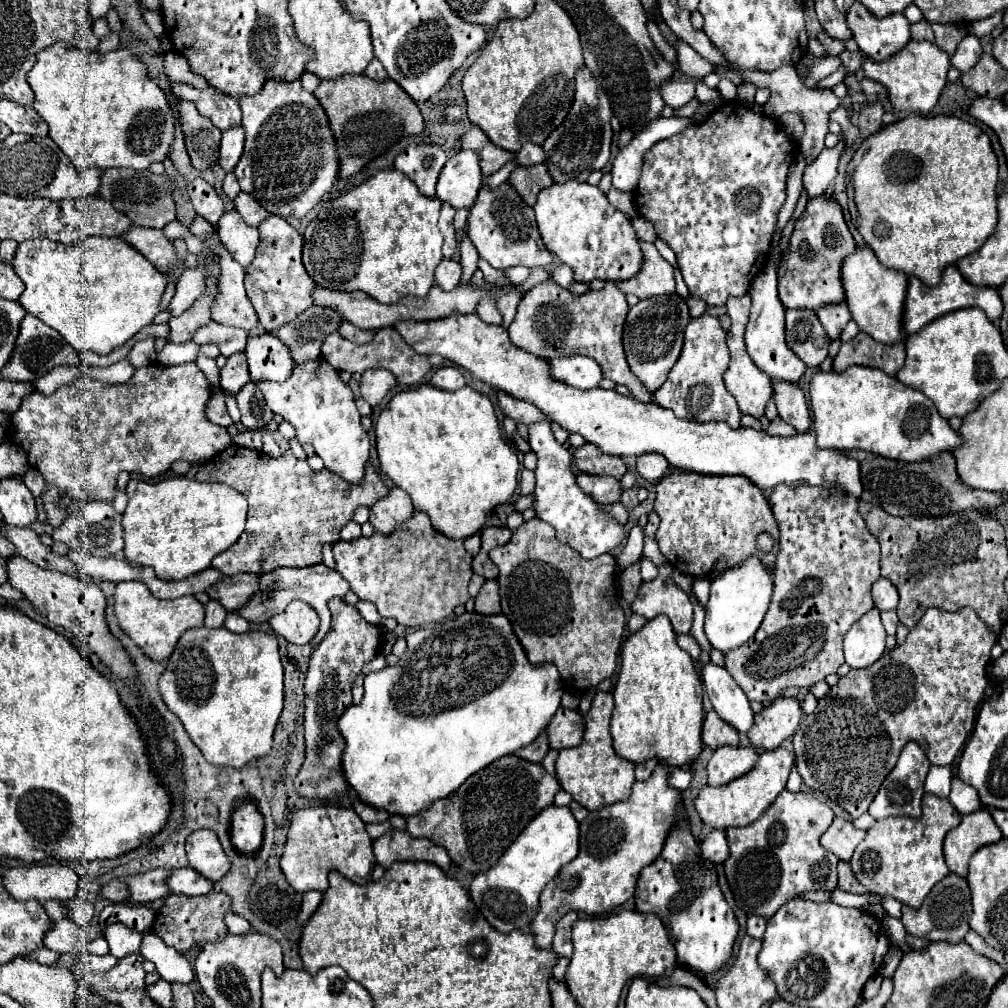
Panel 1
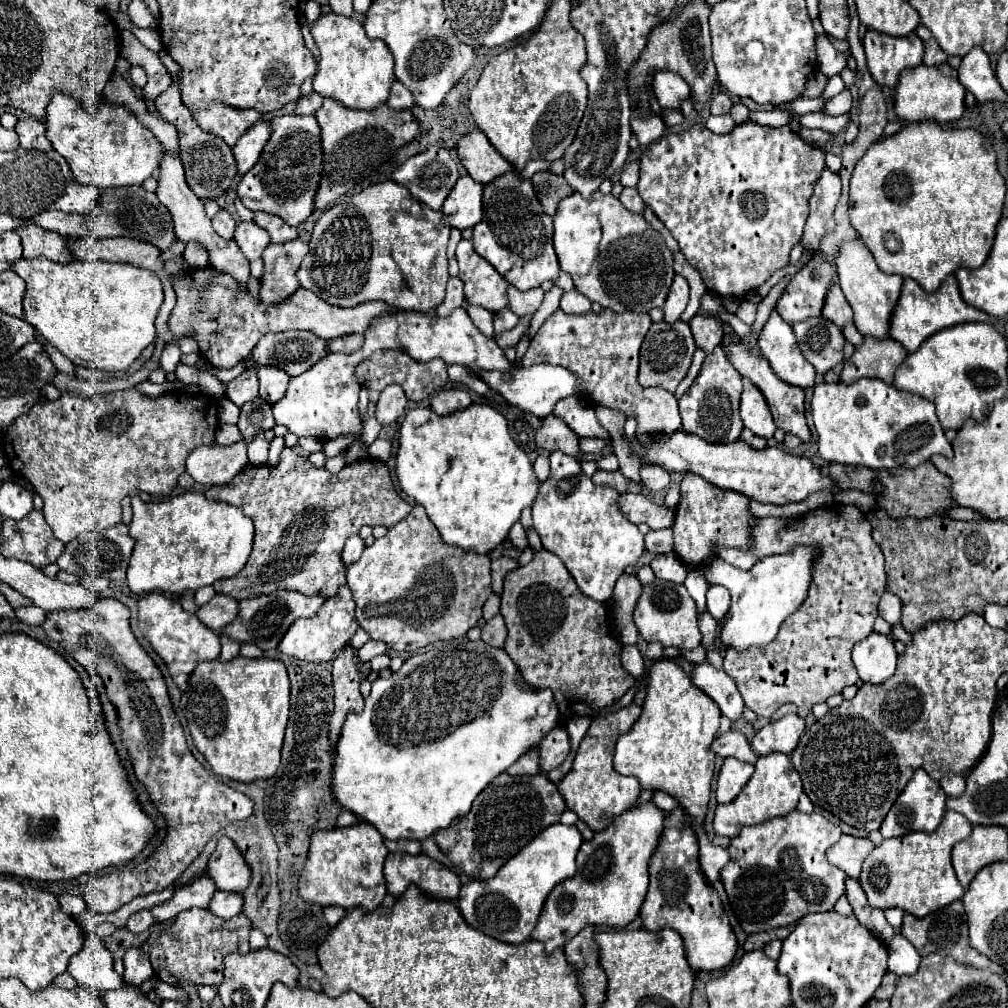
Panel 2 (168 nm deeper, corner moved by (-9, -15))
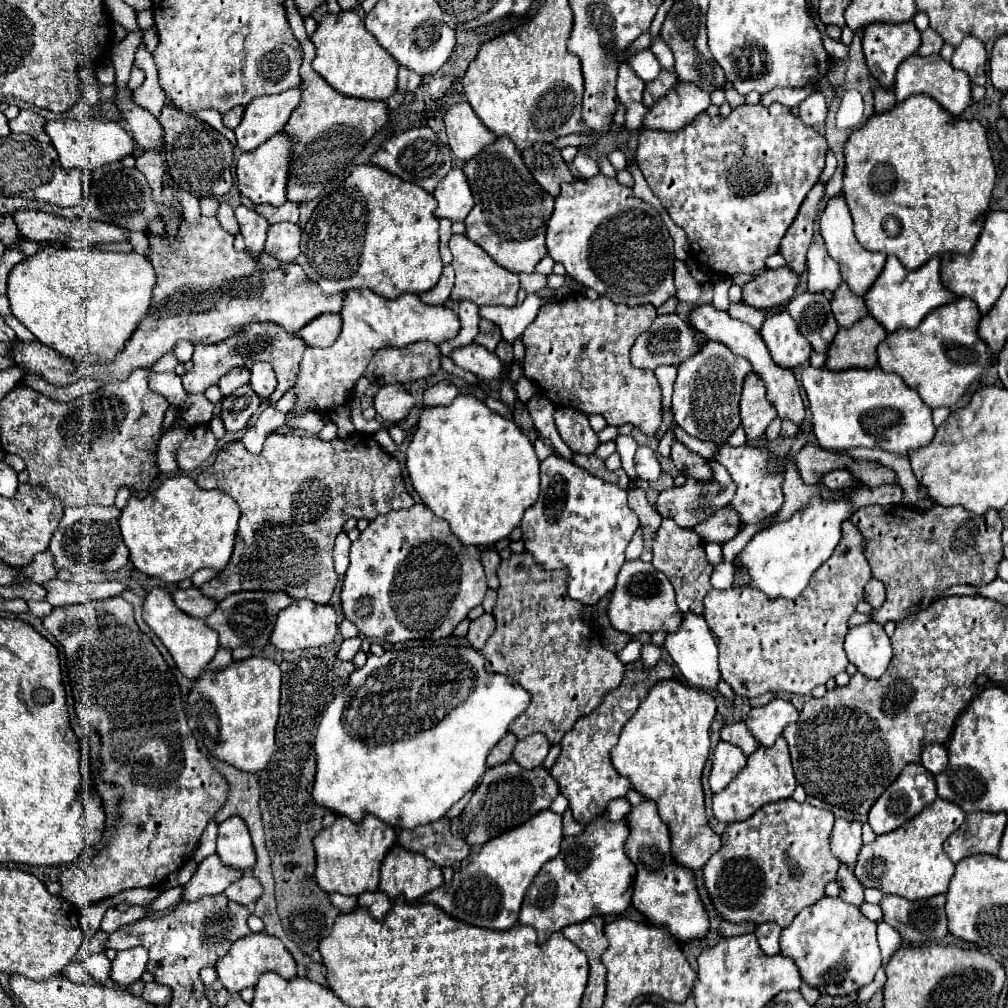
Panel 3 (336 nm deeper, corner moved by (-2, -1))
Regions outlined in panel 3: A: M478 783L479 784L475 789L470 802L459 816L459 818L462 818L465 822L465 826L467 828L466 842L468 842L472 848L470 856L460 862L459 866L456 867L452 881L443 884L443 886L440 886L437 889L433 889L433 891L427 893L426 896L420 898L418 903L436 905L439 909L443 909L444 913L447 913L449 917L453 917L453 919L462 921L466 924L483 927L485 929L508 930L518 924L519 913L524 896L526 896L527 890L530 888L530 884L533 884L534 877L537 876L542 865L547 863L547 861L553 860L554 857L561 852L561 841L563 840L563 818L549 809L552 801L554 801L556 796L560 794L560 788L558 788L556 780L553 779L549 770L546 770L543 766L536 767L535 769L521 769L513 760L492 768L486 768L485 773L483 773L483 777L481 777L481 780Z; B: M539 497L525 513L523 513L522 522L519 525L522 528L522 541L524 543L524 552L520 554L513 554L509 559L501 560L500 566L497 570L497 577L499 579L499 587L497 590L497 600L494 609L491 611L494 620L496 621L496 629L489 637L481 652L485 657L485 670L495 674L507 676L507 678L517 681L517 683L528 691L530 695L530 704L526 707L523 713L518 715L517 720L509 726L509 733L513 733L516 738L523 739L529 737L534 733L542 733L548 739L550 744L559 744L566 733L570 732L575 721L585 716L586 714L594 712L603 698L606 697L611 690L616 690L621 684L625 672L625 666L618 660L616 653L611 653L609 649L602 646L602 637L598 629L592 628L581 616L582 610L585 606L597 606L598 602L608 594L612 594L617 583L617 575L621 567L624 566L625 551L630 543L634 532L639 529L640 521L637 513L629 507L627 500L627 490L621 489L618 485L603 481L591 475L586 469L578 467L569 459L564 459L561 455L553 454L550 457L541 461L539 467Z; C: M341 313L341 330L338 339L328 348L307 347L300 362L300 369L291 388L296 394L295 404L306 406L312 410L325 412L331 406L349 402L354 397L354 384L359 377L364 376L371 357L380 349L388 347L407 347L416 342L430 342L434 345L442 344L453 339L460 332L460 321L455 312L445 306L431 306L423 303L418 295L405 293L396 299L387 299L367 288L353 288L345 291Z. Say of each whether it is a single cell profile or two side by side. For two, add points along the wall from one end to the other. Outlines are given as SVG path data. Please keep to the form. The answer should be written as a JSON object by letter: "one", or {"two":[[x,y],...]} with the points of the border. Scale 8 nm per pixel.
{"A":{"two":[[548,809],[539,811],[524,823],[472,849]]},"B":{"two":[[524,552],[546,570],[564,570],[567,594],[584,606]]},"C":"one"}

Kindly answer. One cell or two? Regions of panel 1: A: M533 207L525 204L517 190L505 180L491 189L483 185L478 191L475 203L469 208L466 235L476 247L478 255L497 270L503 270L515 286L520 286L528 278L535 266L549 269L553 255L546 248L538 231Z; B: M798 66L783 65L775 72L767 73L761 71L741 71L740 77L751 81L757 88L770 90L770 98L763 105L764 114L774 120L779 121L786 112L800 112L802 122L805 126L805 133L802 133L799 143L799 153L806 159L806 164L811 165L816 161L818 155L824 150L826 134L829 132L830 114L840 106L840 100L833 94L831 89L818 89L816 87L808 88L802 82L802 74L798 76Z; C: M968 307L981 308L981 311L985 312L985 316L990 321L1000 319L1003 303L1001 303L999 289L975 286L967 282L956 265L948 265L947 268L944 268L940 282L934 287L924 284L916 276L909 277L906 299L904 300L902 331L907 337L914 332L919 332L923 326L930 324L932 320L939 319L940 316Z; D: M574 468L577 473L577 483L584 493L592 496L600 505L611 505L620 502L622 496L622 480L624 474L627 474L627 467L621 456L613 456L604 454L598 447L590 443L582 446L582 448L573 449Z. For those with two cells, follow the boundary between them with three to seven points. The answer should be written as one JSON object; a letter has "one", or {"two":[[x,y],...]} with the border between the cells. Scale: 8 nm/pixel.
{"A":{"two":[[531,269],[524,265],[512,265],[503,270]]},"B":"one","C":"one","D":{"two":[[578,472],[611,475],[619,480]]}}

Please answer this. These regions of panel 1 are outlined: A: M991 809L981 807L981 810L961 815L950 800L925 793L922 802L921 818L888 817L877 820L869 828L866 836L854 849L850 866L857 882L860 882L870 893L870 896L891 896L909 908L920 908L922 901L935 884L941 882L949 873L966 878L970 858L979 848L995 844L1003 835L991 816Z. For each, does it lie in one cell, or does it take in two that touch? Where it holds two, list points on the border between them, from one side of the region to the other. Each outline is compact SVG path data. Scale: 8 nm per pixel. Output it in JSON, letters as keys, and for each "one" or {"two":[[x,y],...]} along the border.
{"A":{"two":[[962,815],[961,820],[945,834],[942,840],[942,854],[950,872]]}}

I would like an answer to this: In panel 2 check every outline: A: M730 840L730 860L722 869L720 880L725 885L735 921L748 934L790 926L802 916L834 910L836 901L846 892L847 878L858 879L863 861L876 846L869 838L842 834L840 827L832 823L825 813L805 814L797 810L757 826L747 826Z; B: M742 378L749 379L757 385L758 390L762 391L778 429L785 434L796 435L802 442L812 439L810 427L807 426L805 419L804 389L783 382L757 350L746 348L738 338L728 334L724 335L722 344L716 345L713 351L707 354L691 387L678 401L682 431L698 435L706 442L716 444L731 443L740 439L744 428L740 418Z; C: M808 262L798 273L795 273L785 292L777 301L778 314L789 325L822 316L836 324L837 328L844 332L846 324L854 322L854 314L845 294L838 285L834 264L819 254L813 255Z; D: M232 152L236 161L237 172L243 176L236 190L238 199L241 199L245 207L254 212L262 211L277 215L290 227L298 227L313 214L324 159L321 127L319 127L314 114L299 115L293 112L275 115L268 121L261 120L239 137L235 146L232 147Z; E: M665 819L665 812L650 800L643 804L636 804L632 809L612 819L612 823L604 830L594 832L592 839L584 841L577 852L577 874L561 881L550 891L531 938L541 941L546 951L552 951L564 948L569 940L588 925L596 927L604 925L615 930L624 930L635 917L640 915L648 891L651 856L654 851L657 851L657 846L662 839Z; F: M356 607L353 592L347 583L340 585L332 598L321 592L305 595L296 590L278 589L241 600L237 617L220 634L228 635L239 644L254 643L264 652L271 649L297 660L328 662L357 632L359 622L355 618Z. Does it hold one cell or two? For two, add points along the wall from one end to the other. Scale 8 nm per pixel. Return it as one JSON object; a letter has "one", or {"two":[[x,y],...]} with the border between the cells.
{"A":{"two":[[842,834],[826,850],[825,856],[830,864],[837,866],[848,876]]},"B":{"two":[[722,344],[725,346],[732,366],[742,377]]},"C":{"two":[[836,281],[827,291],[821,310],[822,315]]},"D":{"two":[[268,121],[269,136],[253,166],[242,175]]},"E":"one","F":{"two":[[328,598],[310,616],[298,617],[286,629],[277,645],[277,650]]}}

